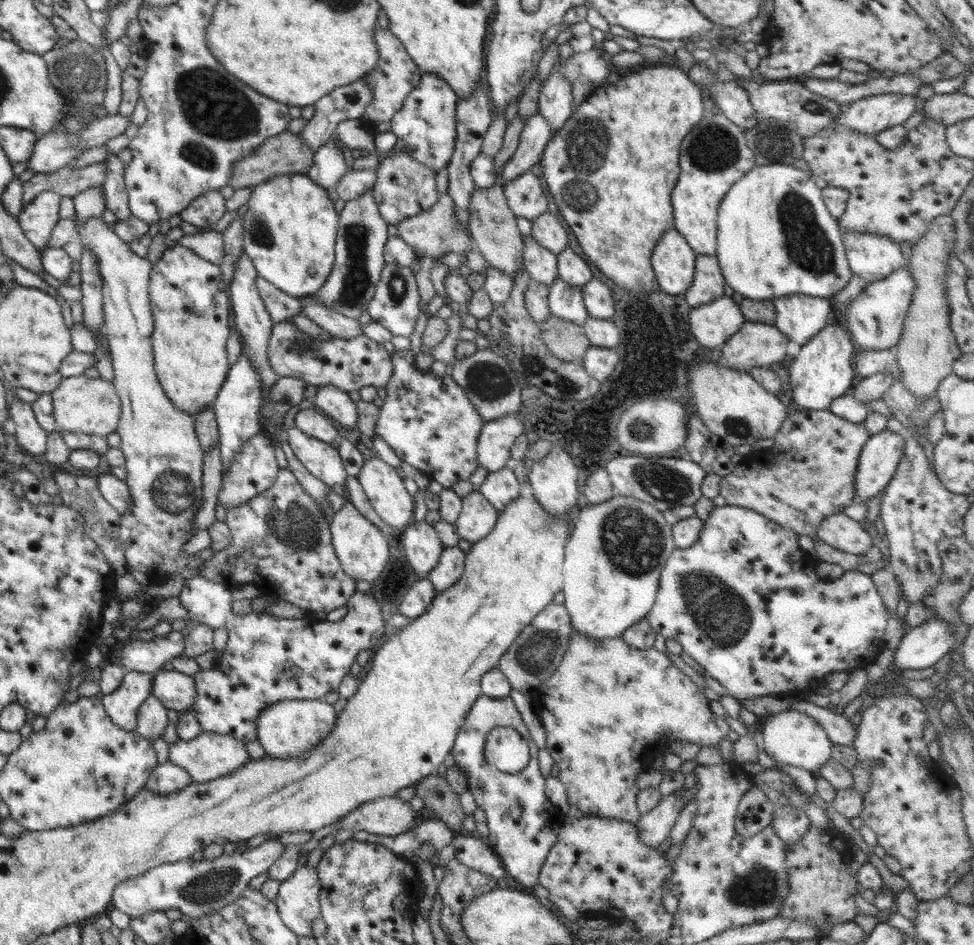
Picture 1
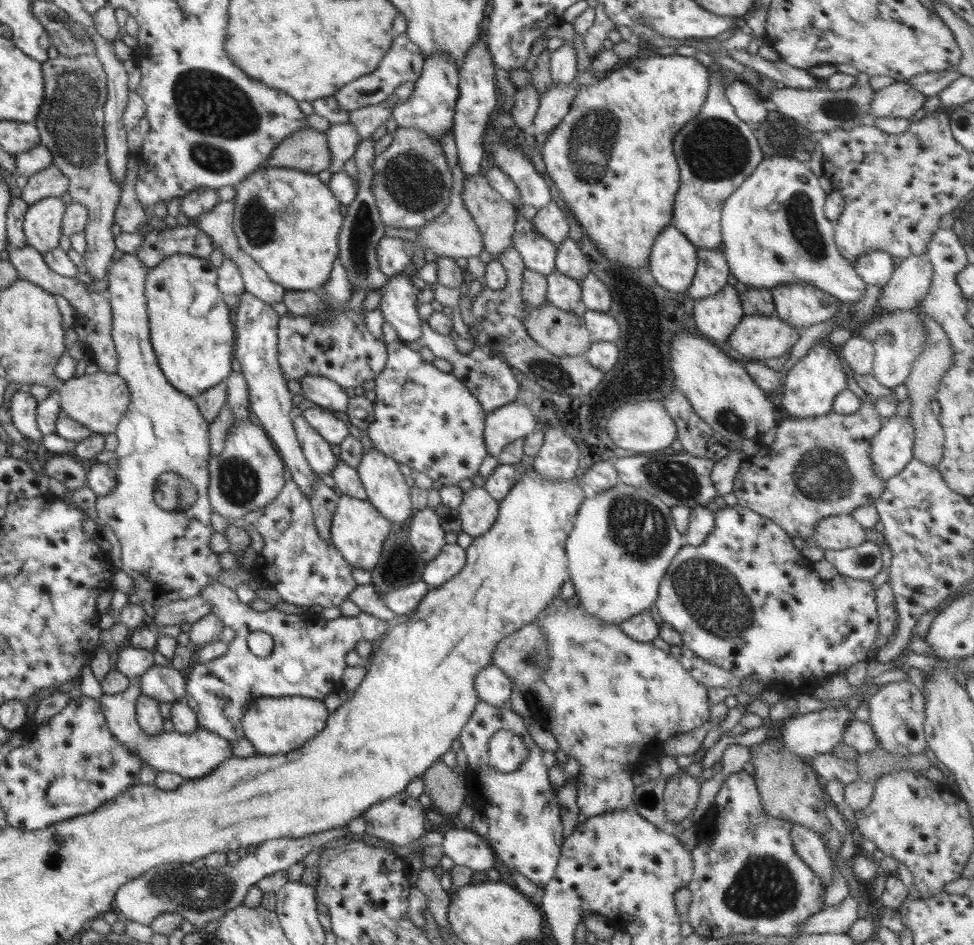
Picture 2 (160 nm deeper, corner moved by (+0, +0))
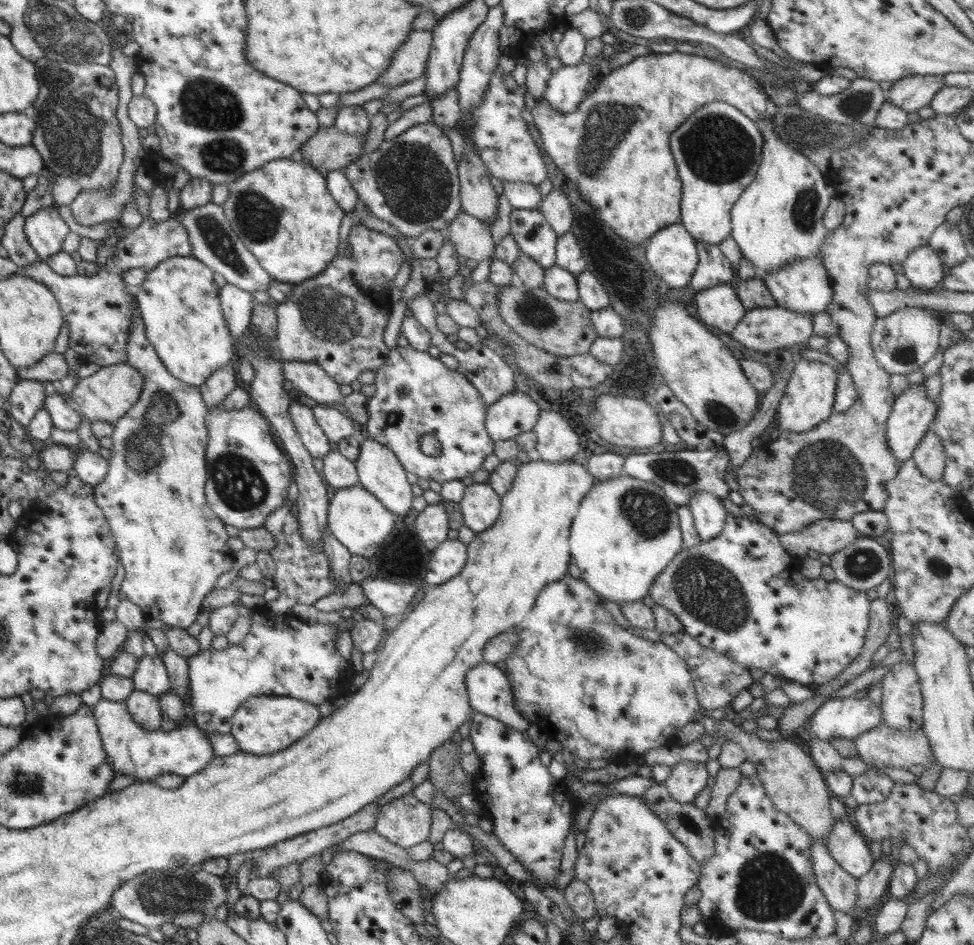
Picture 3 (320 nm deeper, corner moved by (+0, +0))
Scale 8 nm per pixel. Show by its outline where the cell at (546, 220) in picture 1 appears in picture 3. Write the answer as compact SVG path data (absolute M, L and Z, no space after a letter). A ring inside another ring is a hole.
M552 189L541 201L538 210L544 215L558 236L570 231L573 219L570 201L566 193L560 189Z

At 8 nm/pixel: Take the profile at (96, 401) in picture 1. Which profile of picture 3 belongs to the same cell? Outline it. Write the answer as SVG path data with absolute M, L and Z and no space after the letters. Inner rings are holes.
M114 364L114 366L100 367L96 373L84 379L79 379L72 393L73 401L79 406L78 413L89 423L106 422L115 426L118 420L138 402L143 389L142 375L130 364Z

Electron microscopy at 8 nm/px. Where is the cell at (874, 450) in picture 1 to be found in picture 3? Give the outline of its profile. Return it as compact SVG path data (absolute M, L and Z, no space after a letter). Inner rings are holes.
M922 383L910 385L894 399L886 424L886 438L895 459L903 463L911 458L929 431L937 408Z

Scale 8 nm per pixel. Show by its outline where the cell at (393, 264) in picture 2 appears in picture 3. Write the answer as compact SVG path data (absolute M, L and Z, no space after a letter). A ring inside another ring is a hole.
M365 225L354 226L351 228L349 234L349 244L352 251L349 256L336 254L336 256L328 263L328 266L322 271L316 278L310 278L310 280L304 280L302 284L296 284L294 286L293 292L290 292L288 300L286 302L276 304L274 312L276 312L276 332L277 338L275 339L275 350L278 358L281 360L286 360L286 362L306 362L308 364L316 364L319 368L324 369L339 385L345 384L350 385L354 380L358 380L358 376L366 370L373 370L377 372L378 369L382 368L386 363L386 358L390 349L383 342L384 329L388 325L388 316L392 311L392 304L389 302L388 291L384 289L386 282L394 281L401 264L405 260L405 256L402 253L400 247L396 240L392 237L386 235L385 233L380 233L374 231Z

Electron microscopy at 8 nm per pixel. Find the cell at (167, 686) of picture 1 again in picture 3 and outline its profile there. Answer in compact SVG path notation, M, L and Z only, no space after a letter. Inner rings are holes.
M144 653L139 657L137 669L131 676L135 690L151 695L161 695L171 691L171 682L159 654L154 656Z

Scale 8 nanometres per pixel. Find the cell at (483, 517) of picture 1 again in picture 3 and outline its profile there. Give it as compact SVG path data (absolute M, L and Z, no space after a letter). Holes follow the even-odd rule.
M486 482L465 486L463 499L459 503L464 524L475 533L490 528L500 516L501 497Z

